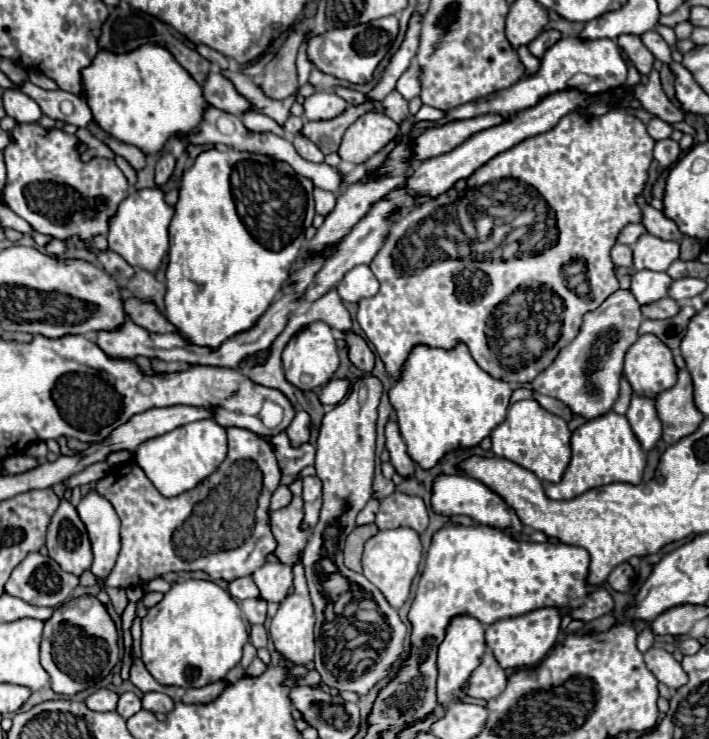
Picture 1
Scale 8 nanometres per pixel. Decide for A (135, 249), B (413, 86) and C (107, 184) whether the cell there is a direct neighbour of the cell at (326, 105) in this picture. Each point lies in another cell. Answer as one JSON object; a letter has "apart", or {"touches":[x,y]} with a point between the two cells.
{"A":"apart","B":"apart","C":"apart"}

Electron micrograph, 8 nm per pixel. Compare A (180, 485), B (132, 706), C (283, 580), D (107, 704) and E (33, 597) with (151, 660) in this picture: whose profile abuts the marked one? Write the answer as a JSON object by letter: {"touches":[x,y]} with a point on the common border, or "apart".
{"A":"apart","B":"apart","C":"apart","D":"apart","E":"apart"}

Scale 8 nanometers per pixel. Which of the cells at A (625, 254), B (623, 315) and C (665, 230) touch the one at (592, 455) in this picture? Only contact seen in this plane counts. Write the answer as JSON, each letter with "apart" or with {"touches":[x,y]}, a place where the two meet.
{"A":"apart","B":{"touches":[599,415]},"C":"apart"}

